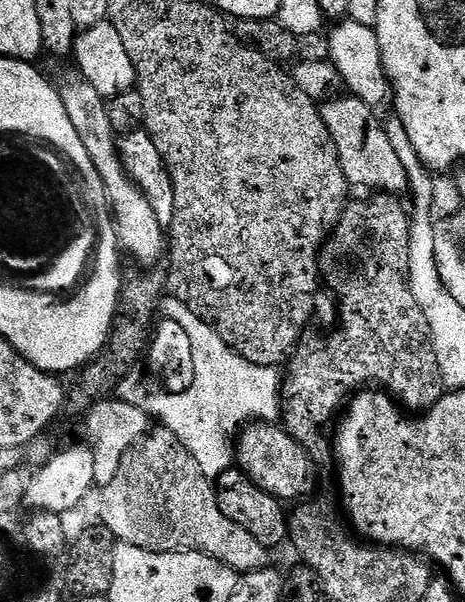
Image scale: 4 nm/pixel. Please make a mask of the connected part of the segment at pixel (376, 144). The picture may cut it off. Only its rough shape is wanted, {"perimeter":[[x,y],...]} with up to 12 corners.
{"perimeter":[[323,100],[352,187],[405,194],[408,171],[375,106]]}

